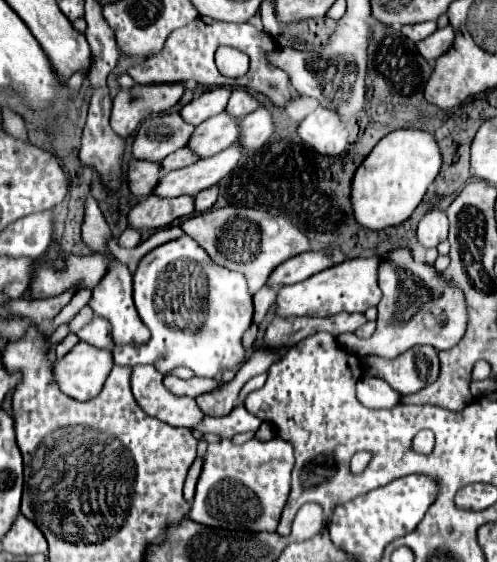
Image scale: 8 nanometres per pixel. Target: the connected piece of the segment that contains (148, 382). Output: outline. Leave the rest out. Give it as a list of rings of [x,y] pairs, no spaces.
[[[135,366],[131,374],[131,388],[137,404],[147,416],[171,426],[195,426],[203,418],[195,400],[171,394],[163,386],[163,376],[153,366]]]

